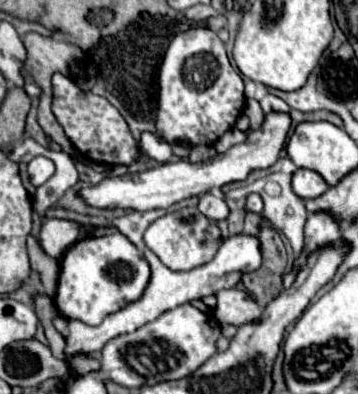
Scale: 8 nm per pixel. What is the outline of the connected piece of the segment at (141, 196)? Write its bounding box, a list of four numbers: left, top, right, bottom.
[82,113,292,211]

